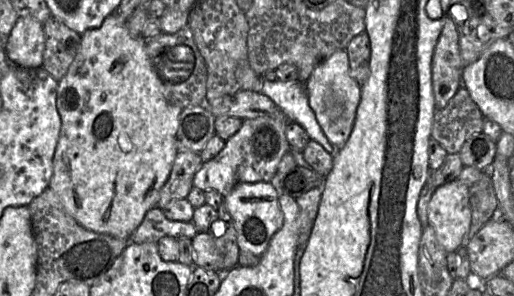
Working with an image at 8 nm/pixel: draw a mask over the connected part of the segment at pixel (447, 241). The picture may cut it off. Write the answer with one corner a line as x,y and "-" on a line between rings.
456,179
436,188
430,200
429,225
447,253
458,250
470,229
472,215
469,189

